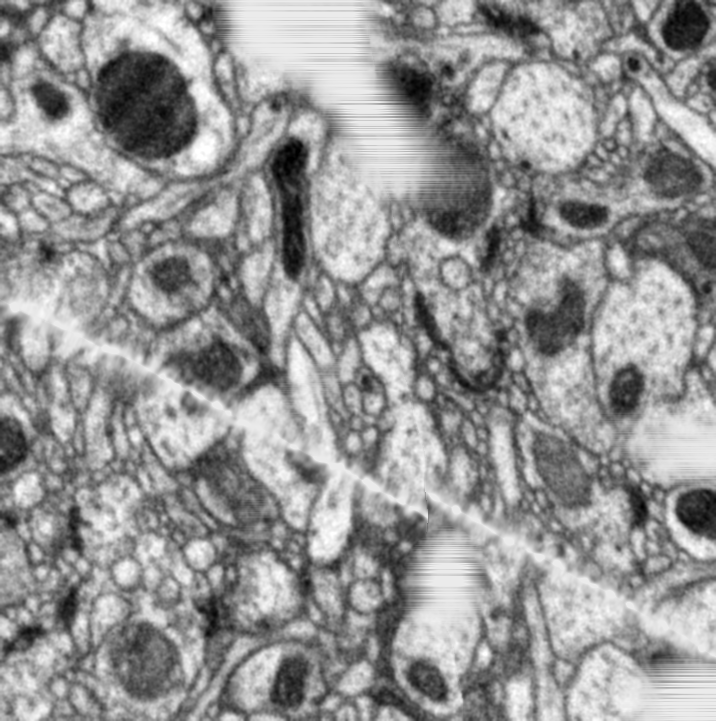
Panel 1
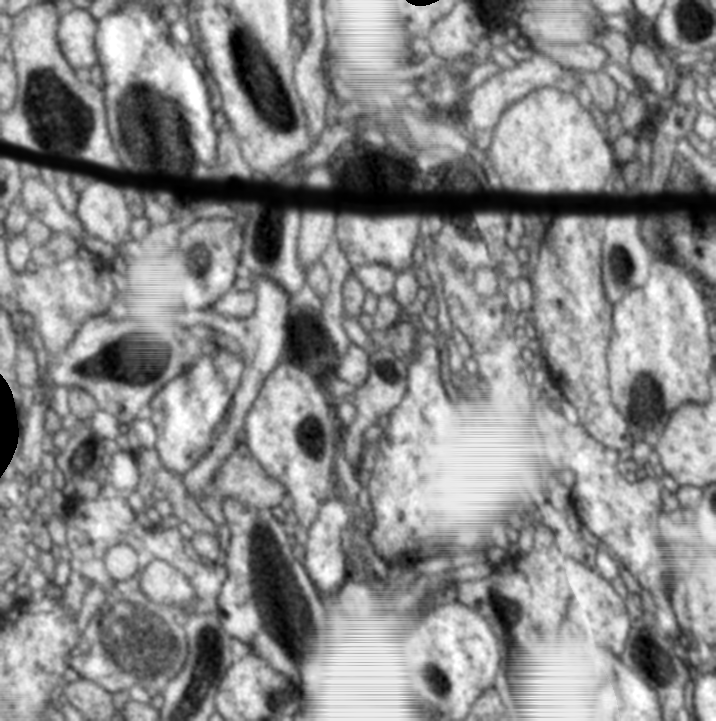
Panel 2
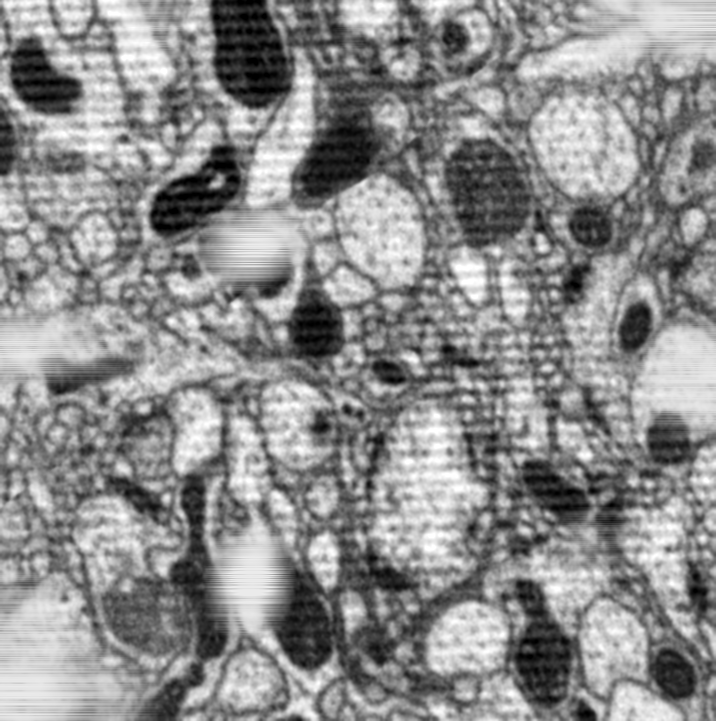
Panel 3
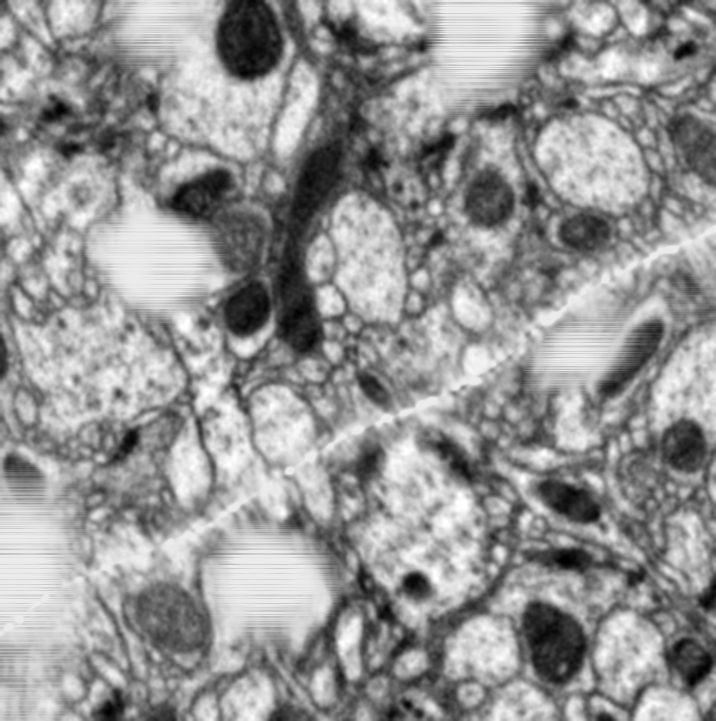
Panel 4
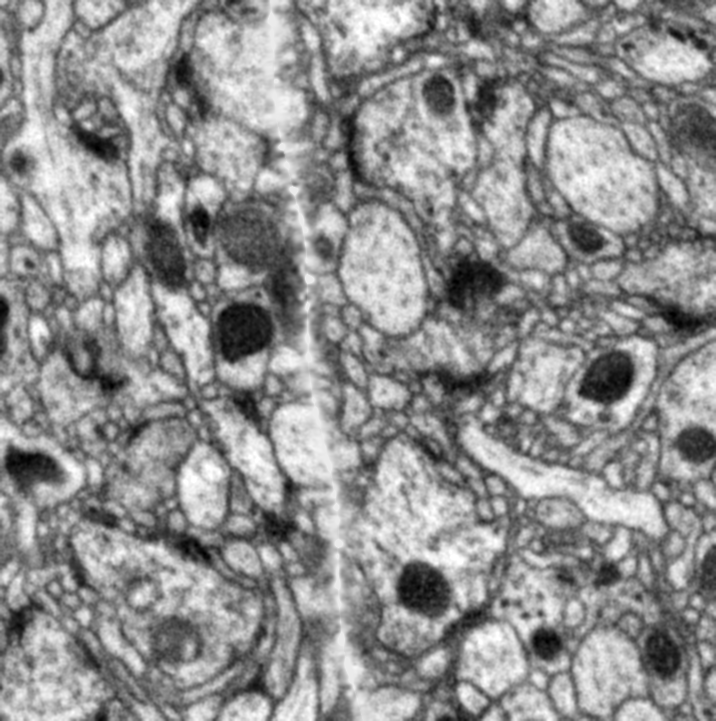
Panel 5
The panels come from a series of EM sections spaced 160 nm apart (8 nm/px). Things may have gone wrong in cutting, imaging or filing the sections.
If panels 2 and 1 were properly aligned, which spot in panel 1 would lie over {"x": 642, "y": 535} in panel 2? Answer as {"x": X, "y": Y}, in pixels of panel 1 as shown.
{"x": 629, "y": 540}

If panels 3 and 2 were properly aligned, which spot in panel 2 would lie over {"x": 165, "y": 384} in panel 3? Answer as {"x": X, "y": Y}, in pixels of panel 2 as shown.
{"x": 164, "y": 397}

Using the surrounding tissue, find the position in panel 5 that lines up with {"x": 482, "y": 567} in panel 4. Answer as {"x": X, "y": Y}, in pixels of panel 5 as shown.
{"x": 472, "y": 563}

